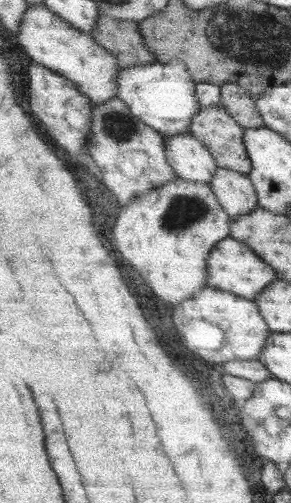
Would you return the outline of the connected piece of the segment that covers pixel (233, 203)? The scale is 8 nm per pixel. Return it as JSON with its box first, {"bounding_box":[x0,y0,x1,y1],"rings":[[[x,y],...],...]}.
{"bounding_box":[210,167,259,217],"rings":[[[219,167],[210,185],[223,208],[232,217],[249,214],[259,207],[257,189],[246,174]]]}

